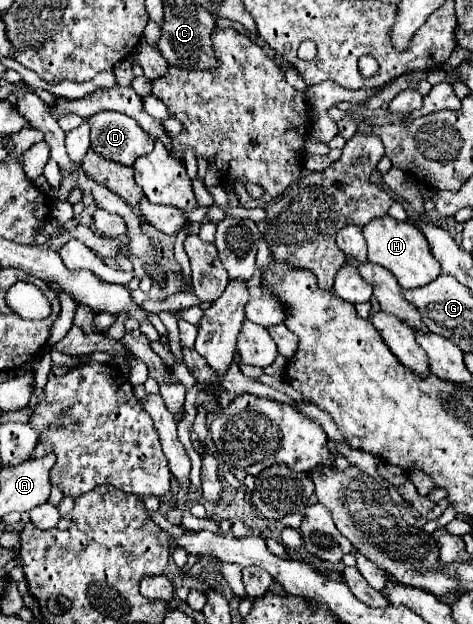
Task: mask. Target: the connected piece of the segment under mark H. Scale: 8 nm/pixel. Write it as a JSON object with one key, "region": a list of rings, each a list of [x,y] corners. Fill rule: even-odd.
{"region":[[[390,216],[374,218],[364,226],[364,238],[368,242],[368,260],[390,270],[404,290],[426,286],[440,274],[440,264],[434,260],[422,230],[412,222],[396,222]]]}

